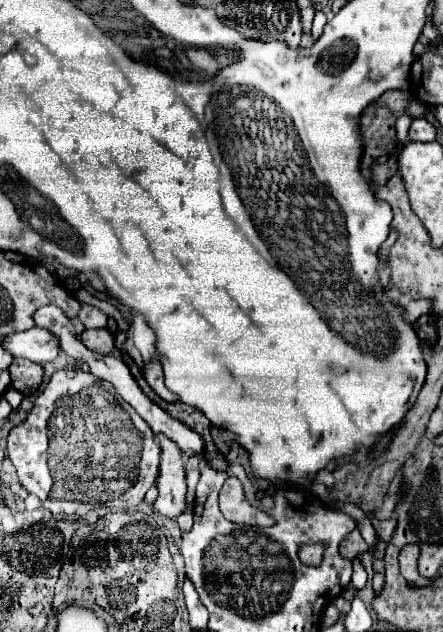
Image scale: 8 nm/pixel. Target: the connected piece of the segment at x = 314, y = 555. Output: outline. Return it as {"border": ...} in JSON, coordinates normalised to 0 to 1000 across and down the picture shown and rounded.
{"border":[[[711,861],[711,864],[679,864],[679,870],[675,870],[675,883],[688,892],[707,892],[711,896],[711,892],[725,889],[725,880],[729,880],[729,867],[720,861]]]}

